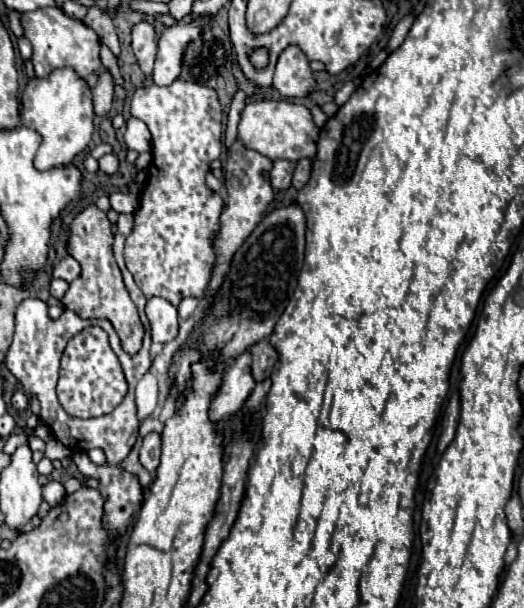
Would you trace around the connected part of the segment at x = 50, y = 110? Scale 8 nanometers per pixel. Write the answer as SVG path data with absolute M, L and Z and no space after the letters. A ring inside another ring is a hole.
M70 68L54 70L46 80L34 78L28 82L20 96L20 124L36 130L42 136L42 144L36 152L34 166L38 170L52 170L54 166L68 166L78 152L82 152L92 138L92 92L86 82Z

